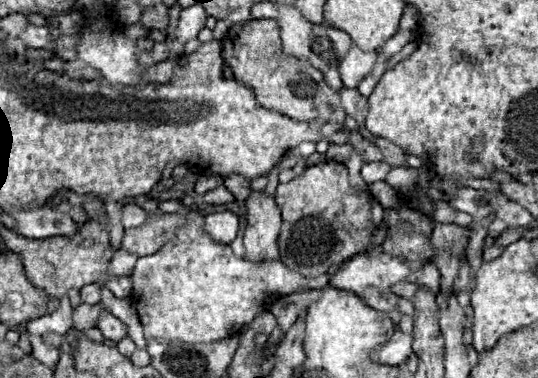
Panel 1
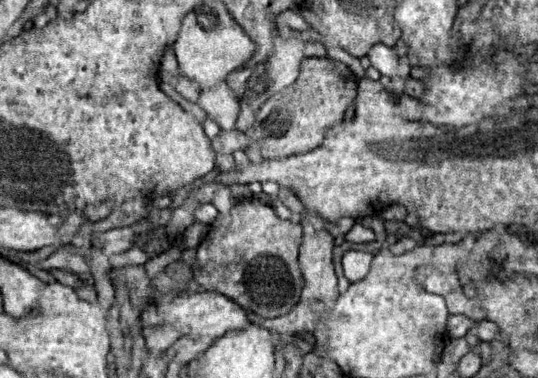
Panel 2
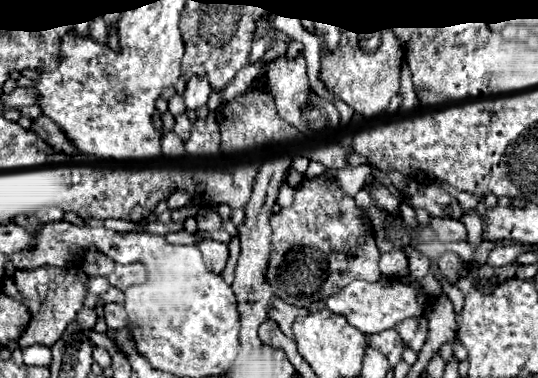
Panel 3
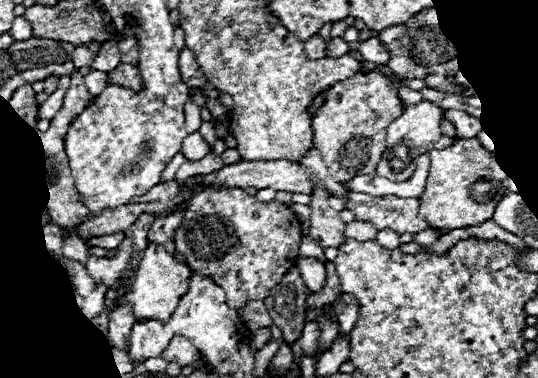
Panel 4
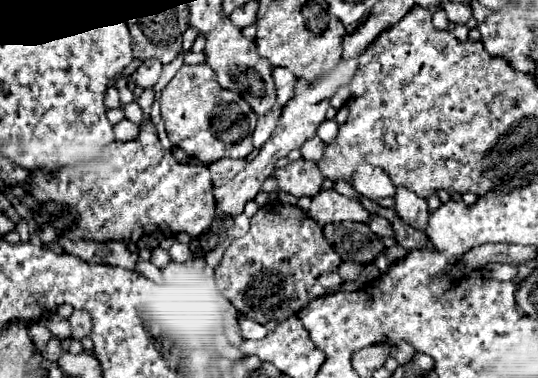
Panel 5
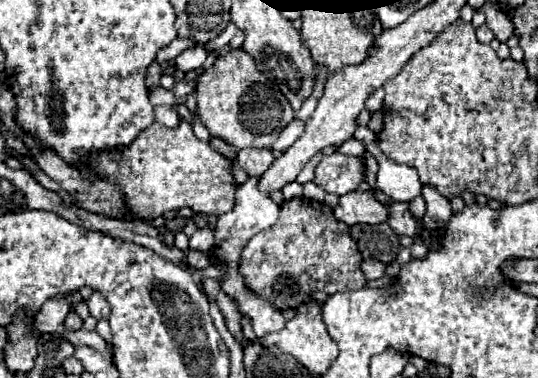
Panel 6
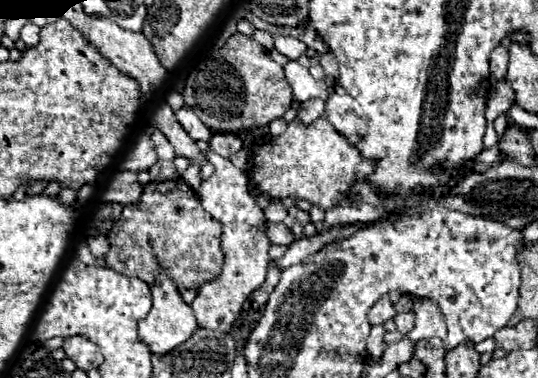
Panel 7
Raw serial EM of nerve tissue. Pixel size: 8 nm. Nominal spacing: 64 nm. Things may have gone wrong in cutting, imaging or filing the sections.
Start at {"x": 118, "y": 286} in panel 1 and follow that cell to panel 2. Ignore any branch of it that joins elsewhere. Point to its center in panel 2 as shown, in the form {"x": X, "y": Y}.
{"x": 457, "y": 325}

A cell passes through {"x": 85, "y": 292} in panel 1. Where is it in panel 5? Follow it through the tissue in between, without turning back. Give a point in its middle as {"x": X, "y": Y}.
{"x": 53, "y": 351}

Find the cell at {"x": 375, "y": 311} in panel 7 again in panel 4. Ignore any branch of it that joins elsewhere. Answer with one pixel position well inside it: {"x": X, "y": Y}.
{"x": 125, "y": 76}

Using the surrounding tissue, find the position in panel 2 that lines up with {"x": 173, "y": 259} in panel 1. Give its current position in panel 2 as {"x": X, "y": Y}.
{"x": 406, "y": 297}

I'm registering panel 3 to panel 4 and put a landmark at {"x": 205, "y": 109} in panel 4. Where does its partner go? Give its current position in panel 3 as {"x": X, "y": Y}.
{"x": 183, "y": 224}

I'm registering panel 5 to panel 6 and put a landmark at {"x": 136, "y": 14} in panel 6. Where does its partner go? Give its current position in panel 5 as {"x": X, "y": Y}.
{"x": 92, "y": 36}

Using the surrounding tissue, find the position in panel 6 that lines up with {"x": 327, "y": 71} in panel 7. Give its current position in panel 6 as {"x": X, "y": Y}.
{"x": 158, "y": 79}

